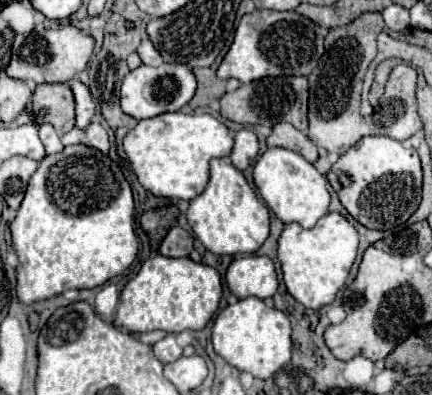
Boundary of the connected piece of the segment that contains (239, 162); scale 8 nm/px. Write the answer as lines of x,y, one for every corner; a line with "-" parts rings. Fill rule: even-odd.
240,129
234,139
236,139
236,143
234,143
230,161
238,171
246,171
256,161
258,153
260,153
258,137
250,129

